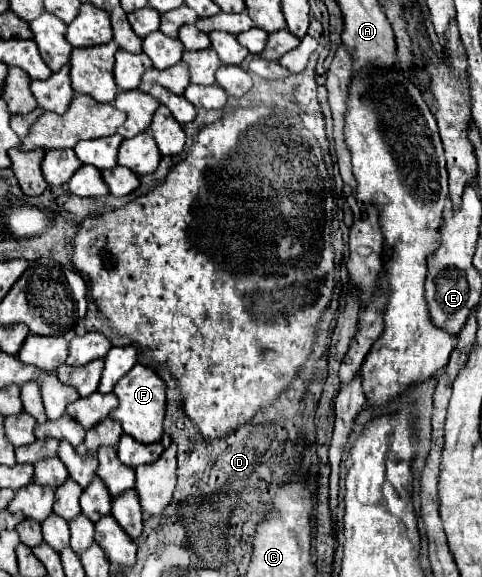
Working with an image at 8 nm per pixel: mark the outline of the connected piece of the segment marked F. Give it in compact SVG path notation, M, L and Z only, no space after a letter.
M137 363L125 377L119 379L115 385L115 395L119 399L119 407L109 413L109 417L121 421L123 431L131 435L135 441L143 443L157 443L161 441L163 433L163 415L165 415L165 381L157 377L157 373L151 367L145 367Z

